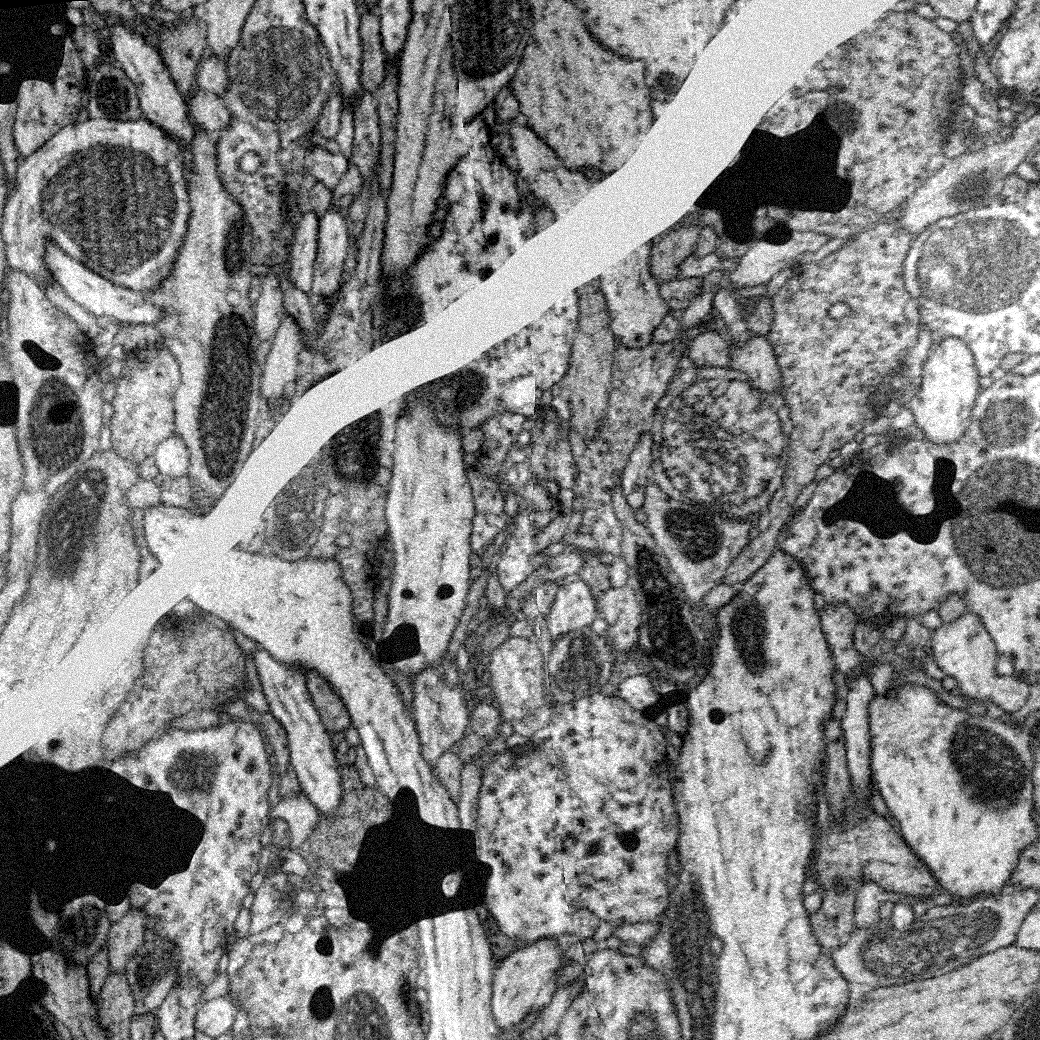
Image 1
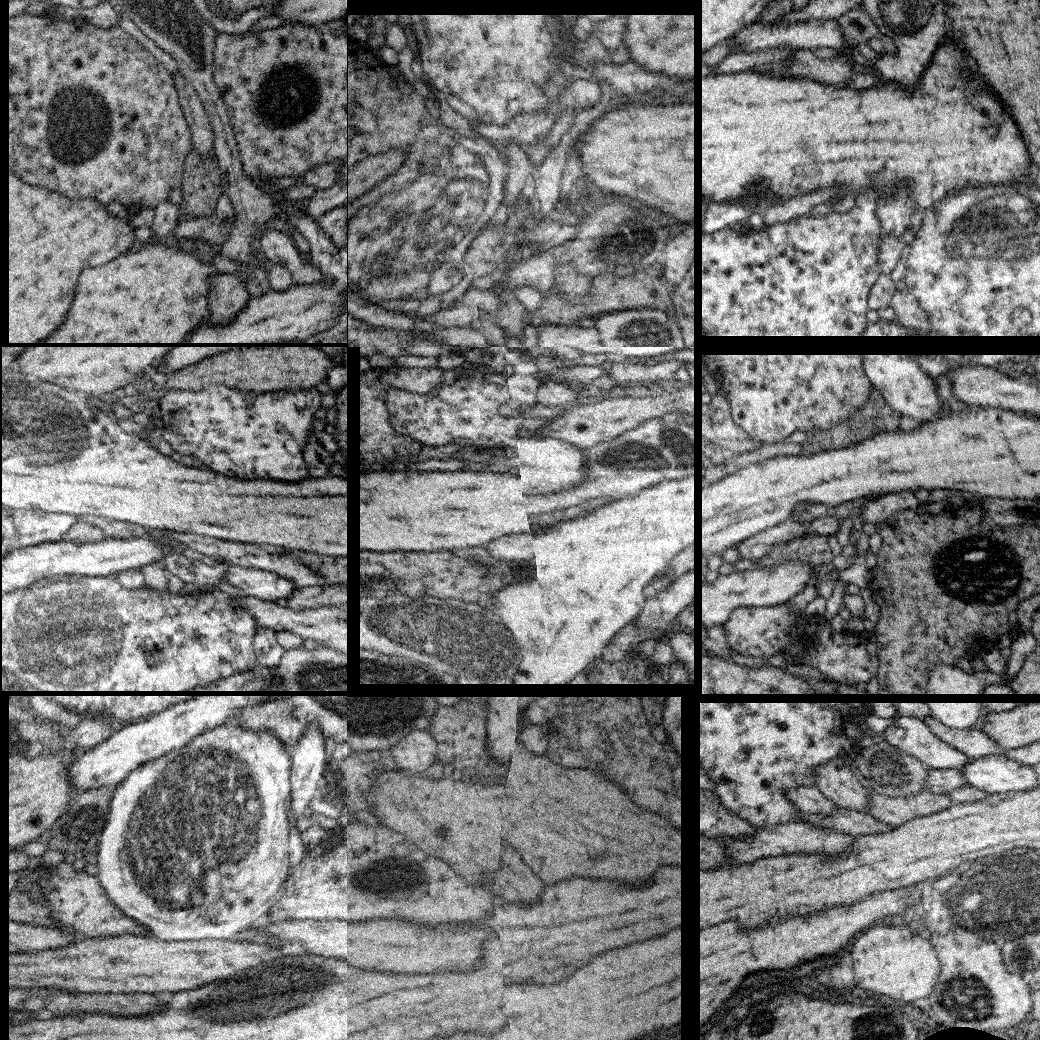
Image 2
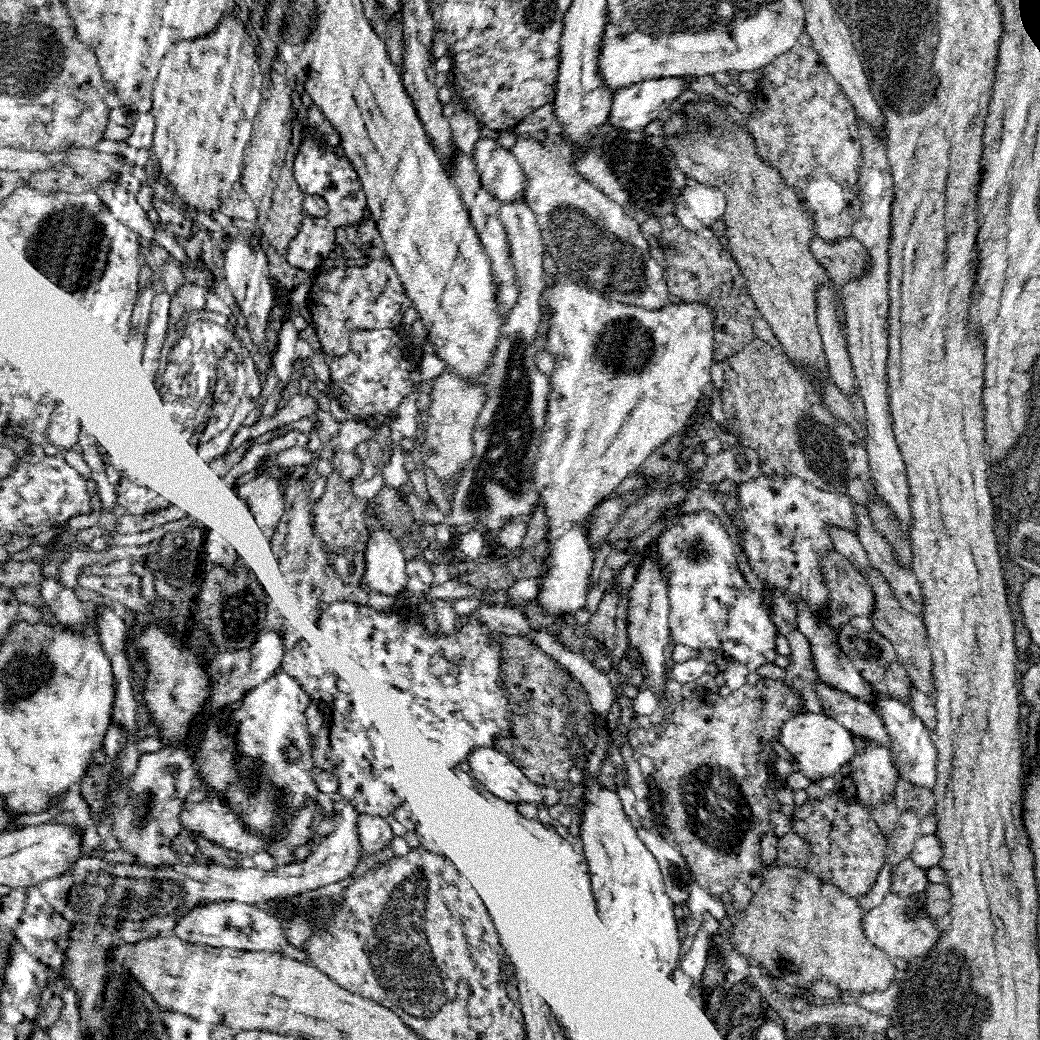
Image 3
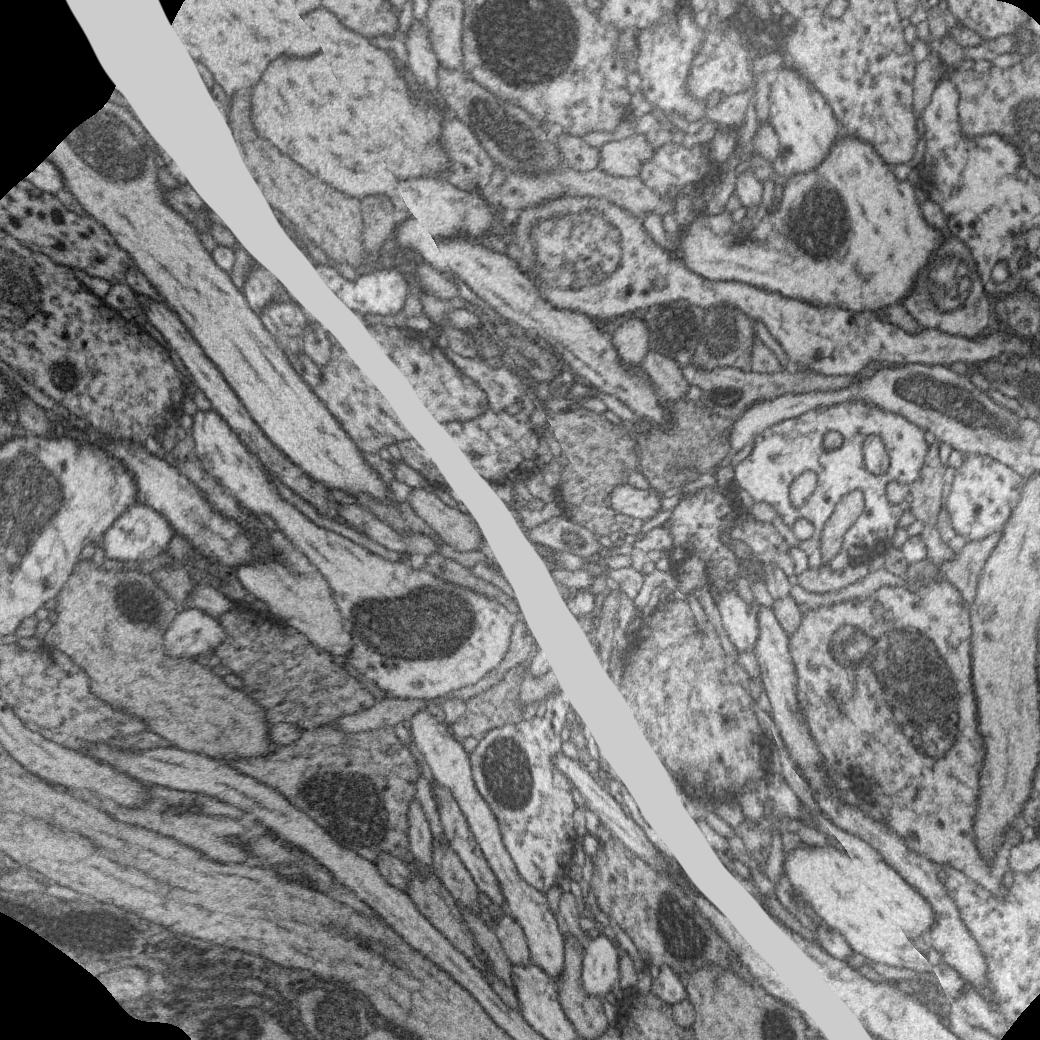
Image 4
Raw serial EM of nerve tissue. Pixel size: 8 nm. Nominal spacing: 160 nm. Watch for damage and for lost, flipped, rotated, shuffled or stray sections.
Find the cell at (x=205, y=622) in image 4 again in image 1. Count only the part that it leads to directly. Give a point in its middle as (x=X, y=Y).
(x=170, y=461)

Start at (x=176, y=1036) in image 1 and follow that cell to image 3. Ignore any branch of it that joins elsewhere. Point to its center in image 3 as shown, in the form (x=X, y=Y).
(x=834, y=668)

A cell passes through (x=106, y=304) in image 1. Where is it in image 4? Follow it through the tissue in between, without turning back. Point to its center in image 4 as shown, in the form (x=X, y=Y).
(x=139, y=534)

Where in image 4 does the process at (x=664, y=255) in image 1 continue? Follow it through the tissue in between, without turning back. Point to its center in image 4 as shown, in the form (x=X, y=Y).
(x=379, y=214)

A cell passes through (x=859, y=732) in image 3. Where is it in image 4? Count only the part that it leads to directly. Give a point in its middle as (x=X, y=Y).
(x=450, y=764)

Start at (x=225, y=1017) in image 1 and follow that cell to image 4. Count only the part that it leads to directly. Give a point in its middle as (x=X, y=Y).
(x=601, y=967)

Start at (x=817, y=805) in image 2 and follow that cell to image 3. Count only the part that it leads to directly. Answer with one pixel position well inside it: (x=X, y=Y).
(x=848, y=544)

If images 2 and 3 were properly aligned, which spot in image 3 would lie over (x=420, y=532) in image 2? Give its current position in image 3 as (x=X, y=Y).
(x=479, y=287)

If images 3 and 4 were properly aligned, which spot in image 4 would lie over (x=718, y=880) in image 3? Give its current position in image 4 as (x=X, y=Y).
(x=747, y=974)

